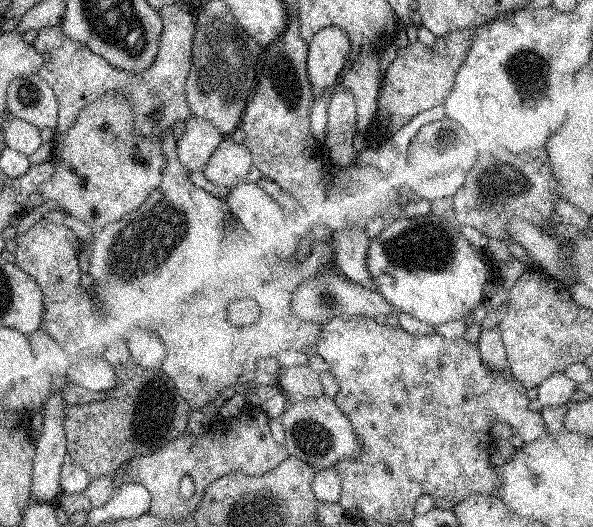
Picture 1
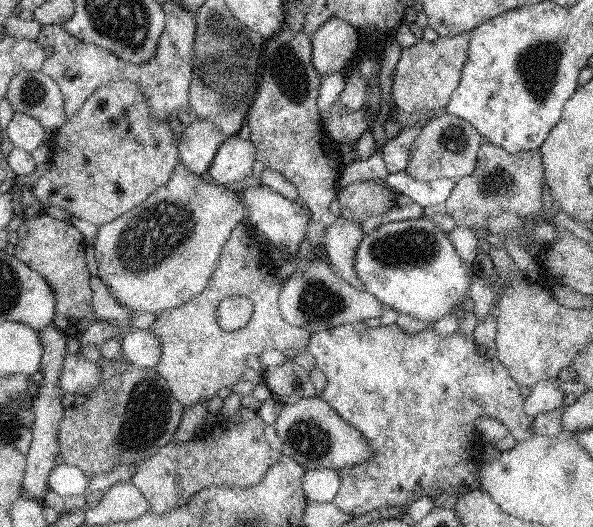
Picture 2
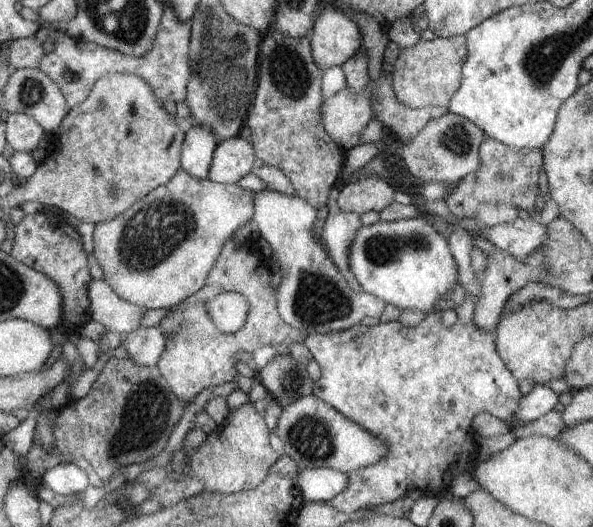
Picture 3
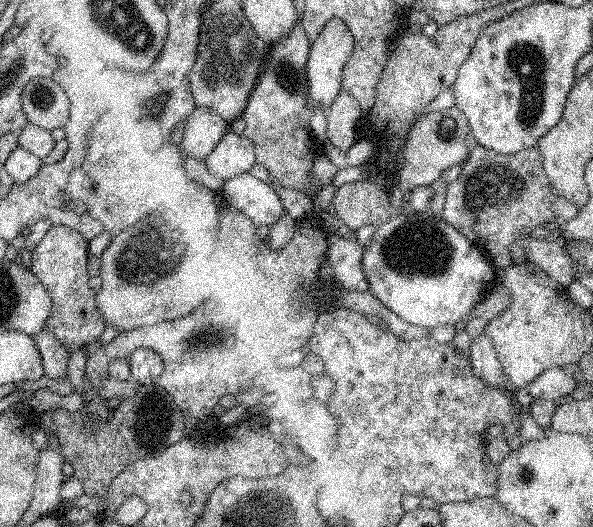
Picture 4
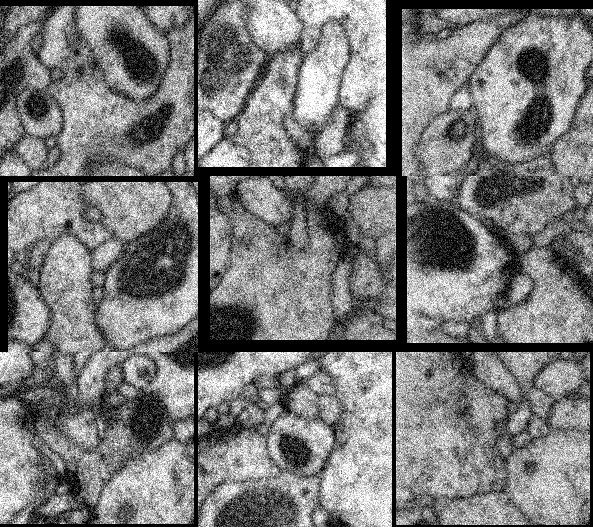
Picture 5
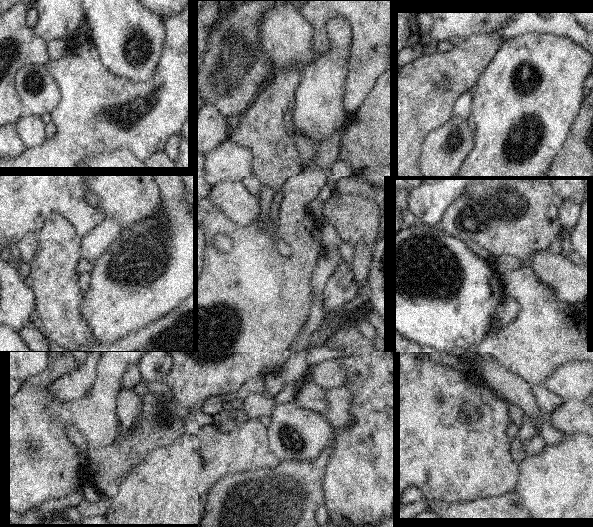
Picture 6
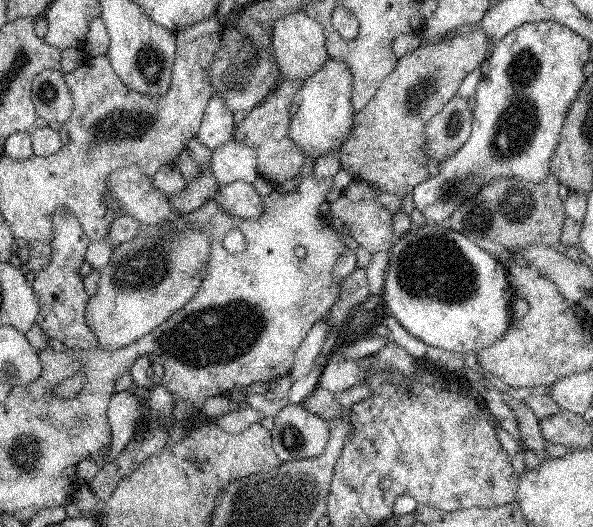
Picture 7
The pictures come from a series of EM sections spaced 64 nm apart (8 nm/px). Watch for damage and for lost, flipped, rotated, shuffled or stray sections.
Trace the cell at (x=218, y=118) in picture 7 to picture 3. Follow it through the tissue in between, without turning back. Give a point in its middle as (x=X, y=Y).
(x=197, y=155)

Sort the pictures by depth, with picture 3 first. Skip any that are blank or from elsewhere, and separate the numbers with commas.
3, 2, 1, 4, 5, 6, 7

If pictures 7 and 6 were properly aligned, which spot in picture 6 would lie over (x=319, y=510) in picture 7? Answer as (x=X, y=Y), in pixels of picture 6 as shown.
(x=316, y=509)

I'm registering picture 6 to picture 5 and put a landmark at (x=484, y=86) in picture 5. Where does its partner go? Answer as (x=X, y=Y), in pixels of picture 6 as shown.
(x=480, y=100)

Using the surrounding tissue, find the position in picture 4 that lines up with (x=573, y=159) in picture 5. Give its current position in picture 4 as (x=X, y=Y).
(x=563, y=154)

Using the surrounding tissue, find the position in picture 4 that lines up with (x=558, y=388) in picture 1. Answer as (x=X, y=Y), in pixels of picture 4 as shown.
(x=548, y=385)

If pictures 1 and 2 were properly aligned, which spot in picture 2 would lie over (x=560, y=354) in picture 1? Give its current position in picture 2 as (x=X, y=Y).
(x=554, y=357)

